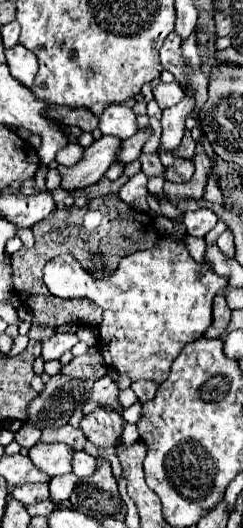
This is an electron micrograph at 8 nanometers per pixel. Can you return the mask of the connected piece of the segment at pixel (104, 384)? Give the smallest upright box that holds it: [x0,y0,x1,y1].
[83,375,121,413]

